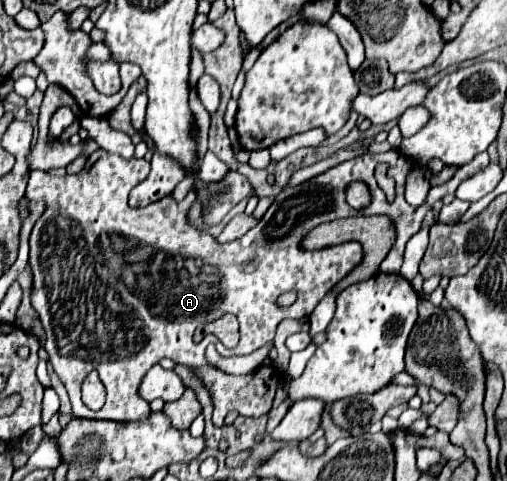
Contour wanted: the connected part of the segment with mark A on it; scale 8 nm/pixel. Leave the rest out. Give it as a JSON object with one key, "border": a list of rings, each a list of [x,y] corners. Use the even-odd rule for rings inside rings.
{"border":[[[102,149],[96,151],[96,161],[90,165],[90,169],[78,173],[78,175],[64,175],[56,177],[48,171],[32,171],[26,199],[32,201],[46,201],[44,215],[36,221],[32,233],[30,233],[30,267],[34,273],[32,281],[32,295],[30,303],[36,309],[44,331],[46,331],[46,351],[50,355],[50,361],[54,365],[56,375],[66,385],[70,403],[72,403],[72,417],[78,419],[108,419],[108,421],[132,421],[132,419],[146,419],[150,415],[150,405],[136,395],[136,387],[140,385],[140,379],[146,375],[146,371],[156,365],[160,359],[168,357],[176,365],[182,365],[190,369],[210,391],[214,413],[212,423],[214,427],[224,425],[224,417],[230,411],[236,411],[244,417],[260,417],[266,415],[272,407],[280,373],[258,373],[260,369],[246,373],[244,377],[234,377],[218,369],[214,363],[210,363],[204,355],[208,341],[202,341],[196,345],[192,341],[194,331],[198,325],[208,321],[220,319],[224,313],[232,313],[240,321],[240,337],[242,341],[234,349],[220,347],[222,357],[234,357],[234,355],[250,355],[252,351],[260,349],[268,341],[274,339],[276,327],[284,319],[304,319],[308,317],[314,307],[320,303],[320,299],[340,281],[344,279],[360,261],[362,261],[362,247],[356,241],[318,249],[318,251],[304,251],[300,247],[300,239],[310,229],[318,227],[320,223],[334,221],[340,217],[356,217],[356,215],[390,215],[398,229],[398,241],[394,243],[388,257],[382,261],[380,271],[384,273],[400,273],[402,255],[408,239],[420,231],[420,223],[424,215],[430,211],[432,203],[442,199],[448,193],[454,193],[456,187],[472,177],[476,171],[484,169],[488,165],[488,153],[476,155],[472,163],[466,163],[458,167],[454,177],[438,187],[432,187],[428,193],[428,203],[422,207],[410,207],[404,199],[404,183],[406,175],[412,169],[412,161],[404,159],[404,155],[398,153],[398,149],[392,149],[388,153],[368,153],[350,161],[344,161],[326,173],[296,185],[288,187],[288,191],[278,193],[270,209],[264,213],[260,223],[250,229],[244,239],[236,239],[230,243],[220,245],[212,235],[198,231],[188,221],[188,211],[196,201],[196,187],[188,191],[184,201],[176,202],[172,196],[166,196],[144,208],[128,207],[128,193],[132,187],[136,187],[146,175],[150,173],[150,163],[146,159],[124,159],[114,153],[106,153]],[[378,163],[388,165],[388,173],[396,179],[396,201],[390,205],[384,197],[384,191],[376,185],[374,179],[374,167]],[[362,181],[370,187],[370,205],[364,209],[352,209],[346,203],[344,191],[348,183]],[[286,291],[298,291],[298,301],[292,307],[276,307],[276,297]],[[98,369],[100,381],[106,389],[106,405],[100,411],[92,411],[82,401],[82,383],[90,371]]]}

